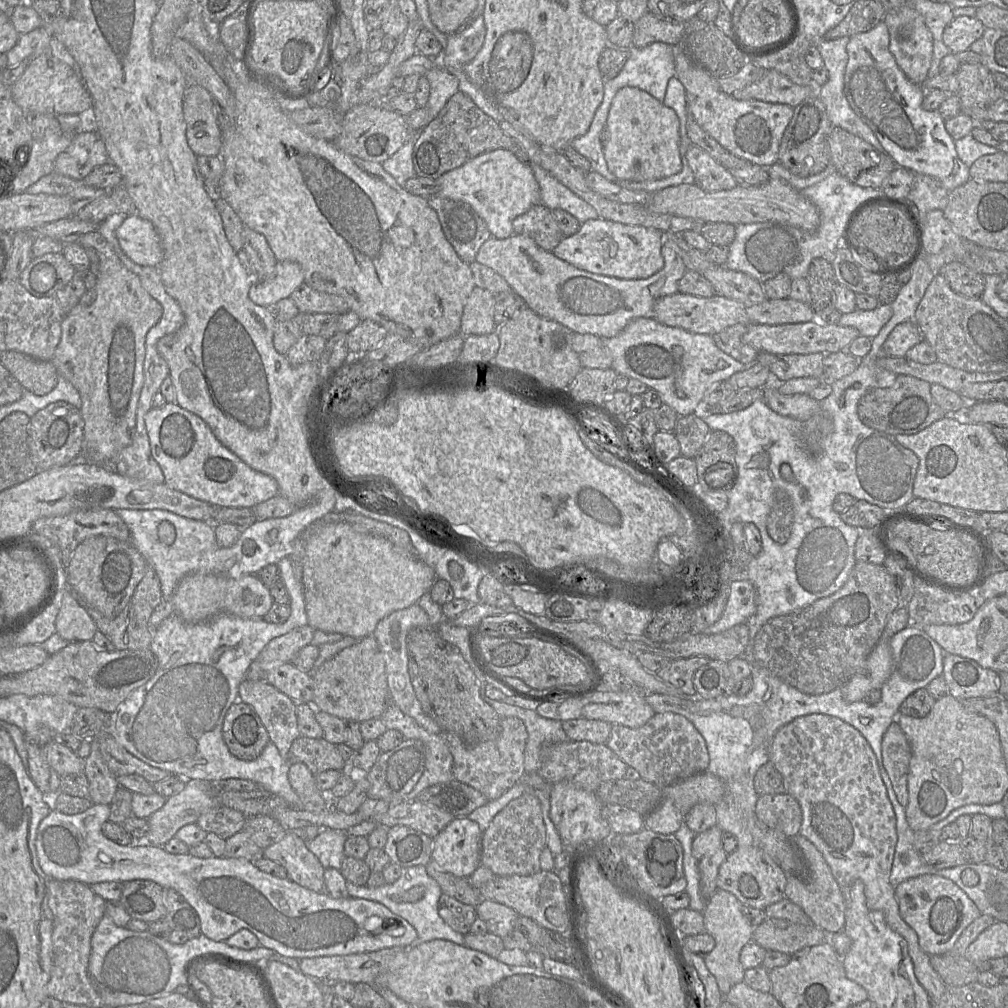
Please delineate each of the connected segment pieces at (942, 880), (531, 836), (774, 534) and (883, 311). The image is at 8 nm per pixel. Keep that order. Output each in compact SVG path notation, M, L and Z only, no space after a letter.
M924 874L905 880L894 888L894 894L901 918L916 932L921 950L929 956L949 953L965 928L982 914L954 882L938 874Z
M524 794L510 801L490 822L481 837L480 864L495 876L529 876L541 871L540 854L546 847L546 827L539 800Z
M778 490L766 521L767 531L774 542L785 544L788 541L793 521L792 501L784 490Z
M881 303L876 309L871 311L857 309L852 313L842 314L839 324L841 326L856 328L860 336L873 339L892 316L892 305Z

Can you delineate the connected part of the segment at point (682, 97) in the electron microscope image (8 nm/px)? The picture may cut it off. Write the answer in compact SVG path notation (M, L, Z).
M672 77L667 83L667 89L663 104L675 111L680 121L680 142L679 150L680 155L686 156L686 152L690 145L692 145L691 140L687 135L687 122L690 119L689 112L687 110L687 97L685 93L685 88L677 77Z

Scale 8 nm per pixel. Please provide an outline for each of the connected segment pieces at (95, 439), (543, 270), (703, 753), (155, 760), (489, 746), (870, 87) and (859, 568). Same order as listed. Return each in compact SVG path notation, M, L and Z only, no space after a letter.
M97 230L83 234L74 243L91 247L97 252L100 260L97 281L64 316L60 342L51 362L58 375L69 381L80 394L80 413L84 422L83 453L87 462L112 468L112 459L132 442L134 436L136 411L144 381L145 339L147 332L160 320L163 309L142 287L139 276L123 265L112 246Z
M514 233L504 239L489 238L479 248L475 261L491 268L504 278L511 289L524 300L525 305L539 316L556 321L578 334L612 338L618 335L635 318L653 318L656 301L678 292L678 281L687 270L684 262L669 244L662 245L661 254L664 259L664 266L652 276L645 279L618 279L576 268L557 258L553 253L539 247L530 237Z
M672 712L656 713L639 728L611 726L606 745L645 781L666 787L676 781L705 772L709 764L706 743L695 726Z
M228 613L197 623L186 622L177 614L164 619L153 630L150 646L158 661L158 668L144 685L131 692L118 706L112 732L114 739L142 762L185 780L251 780L261 789L283 798L290 808L303 810L303 804L289 782L290 764L281 757L274 743L269 741L255 760L244 761L229 752L222 737L225 714L238 700L239 685L245 679L251 663L270 640L290 631L290 627L276 627L280 624L282 623L269 622L264 618L242 618Z
M501 718L498 737L475 746L466 746L455 734L445 734L453 757L454 779L480 792L489 801L500 798L524 775L524 751L528 733L523 721L519 718Z
M884 22L868 32L850 37L847 45L848 62L844 74L844 95L855 114L872 130L884 152L897 167L937 179L949 192L970 180L969 167L958 157L955 141L945 129L945 120L938 111L922 108L926 91L911 82L897 65L889 50L890 36Z
M856 562L846 583L832 595L768 620L754 638L752 657L802 693L829 693L864 669L888 618L901 605L895 582L883 564Z

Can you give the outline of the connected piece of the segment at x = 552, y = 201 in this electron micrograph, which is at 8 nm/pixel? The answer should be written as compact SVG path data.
M530 161L536 181L539 185L539 201L551 211L561 209L574 216L580 224L597 219L597 211L586 201L564 186L545 169Z

